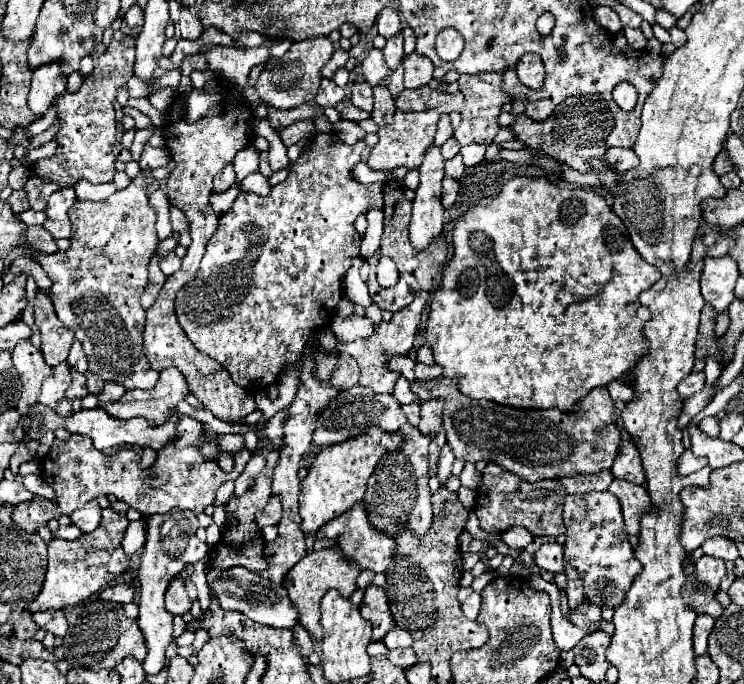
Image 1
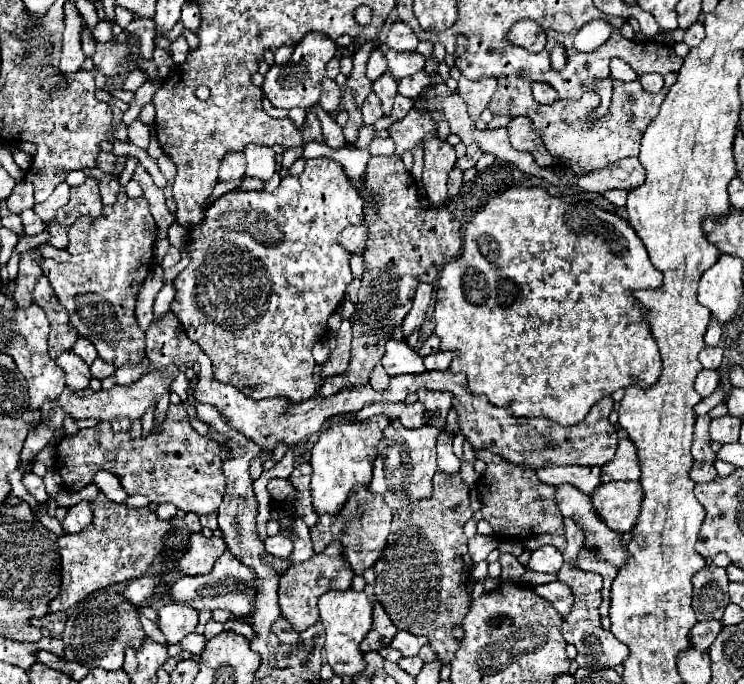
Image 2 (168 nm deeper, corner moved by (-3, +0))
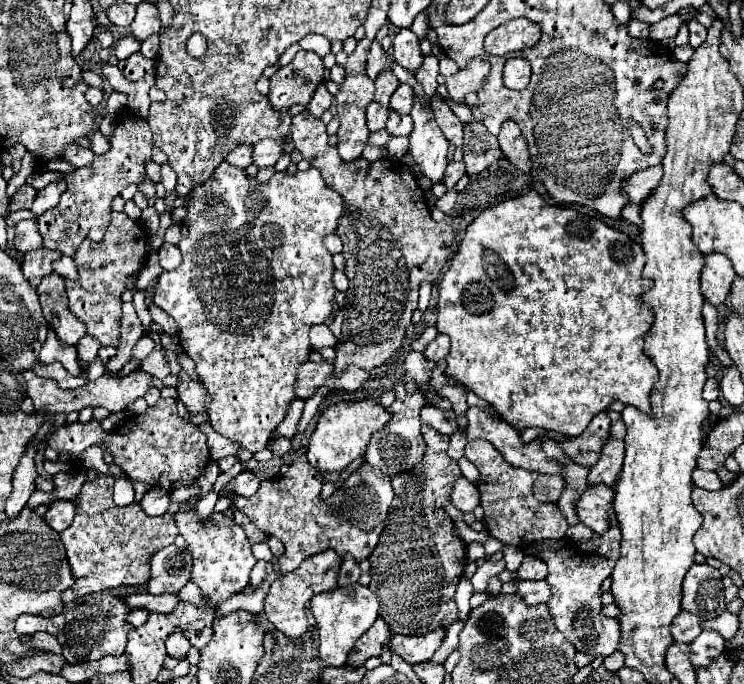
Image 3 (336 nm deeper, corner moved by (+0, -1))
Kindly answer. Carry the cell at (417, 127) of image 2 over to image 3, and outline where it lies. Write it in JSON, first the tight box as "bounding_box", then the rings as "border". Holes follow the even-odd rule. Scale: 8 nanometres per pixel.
{"bounding_box":[291,110,455,376],"border":[[[303,110],[301,114],[293,118],[291,138],[295,142],[295,148],[301,152],[301,156],[309,160],[311,166],[321,170],[327,186],[343,194],[343,200],[347,206],[347,214],[343,214],[343,218],[339,220],[337,236],[343,240],[343,258],[347,262],[345,274],[349,276],[349,290],[345,294],[347,296],[347,302],[343,308],[345,320],[343,320],[341,340],[337,344],[337,360],[335,360],[333,374],[341,376],[341,372],[351,364],[370,372],[373,368],[385,364],[401,346],[405,338],[405,330],[411,324],[411,314],[417,308],[419,284],[439,278],[443,266],[449,262],[449,256],[453,252],[455,232],[445,220],[437,222],[431,218],[429,206],[425,204],[423,190],[419,186],[411,186],[415,180],[407,172],[409,169],[406,165],[399,164],[391,158],[383,158],[375,162],[357,158],[353,162],[343,162],[337,156],[337,150],[327,144],[325,124],[307,110]]]}

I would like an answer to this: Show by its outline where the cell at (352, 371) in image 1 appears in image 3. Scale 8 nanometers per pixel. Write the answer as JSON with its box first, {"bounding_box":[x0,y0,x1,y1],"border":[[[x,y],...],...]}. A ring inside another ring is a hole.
{"bounding_box":[295,360,335,400],"border":[[[321,360],[321,362],[305,362],[299,366],[299,378],[295,384],[295,394],[303,400],[311,398],[319,386],[325,384],[325,380],[331,376],[335,370],[335,362],[331,360]]]}

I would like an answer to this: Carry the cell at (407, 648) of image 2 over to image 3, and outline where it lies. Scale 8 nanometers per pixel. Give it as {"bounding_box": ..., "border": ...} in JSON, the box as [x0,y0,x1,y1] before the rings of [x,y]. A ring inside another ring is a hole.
{"bounding_box":[391,630,445,664],"border":[[[433,630],[425,636],[391,636],[391,650],[399,654],[407,664],[419,664],[431,660],[443,638],[445,630]]]}

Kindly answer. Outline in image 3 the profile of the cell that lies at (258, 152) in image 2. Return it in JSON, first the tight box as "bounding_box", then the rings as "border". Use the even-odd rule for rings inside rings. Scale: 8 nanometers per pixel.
{"bounding_box":[253,140,283,168],"border":[[[263,140],[259,144],[253,146],[253,164],[259,168],[269,168],[275,166],[275,162],[281,158],[283,152],[283,142],[271,142],[271,140]]]}

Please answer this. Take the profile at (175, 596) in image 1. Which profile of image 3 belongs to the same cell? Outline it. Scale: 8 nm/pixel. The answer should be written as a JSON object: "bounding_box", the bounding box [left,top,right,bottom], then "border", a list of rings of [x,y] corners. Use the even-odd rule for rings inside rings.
{"bounding_box":[165,630,191,658],"border":[[[177,630],[175,634],[169,634],[169,636],[171,636],[171,638],[167,638],[167,642],[165,642],[167,654],[169,654],[169,656],[175,656],[175,658],[185,658],[187,652],[189,652],[189,648],[191,648],[189,640],[183,636],[181,630]]]}

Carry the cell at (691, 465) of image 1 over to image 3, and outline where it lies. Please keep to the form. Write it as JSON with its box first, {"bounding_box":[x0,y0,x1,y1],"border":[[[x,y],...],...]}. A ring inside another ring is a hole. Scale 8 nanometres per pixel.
{"bounding_box":[693,468,723,490],"border":[[[695,468],[693,482],[695,482],[695,486],[705,488],[705,490],[719,490],[723,486],[723,482],[719,480],[719,476],[715,472],[707,472],[701,468]]]}

